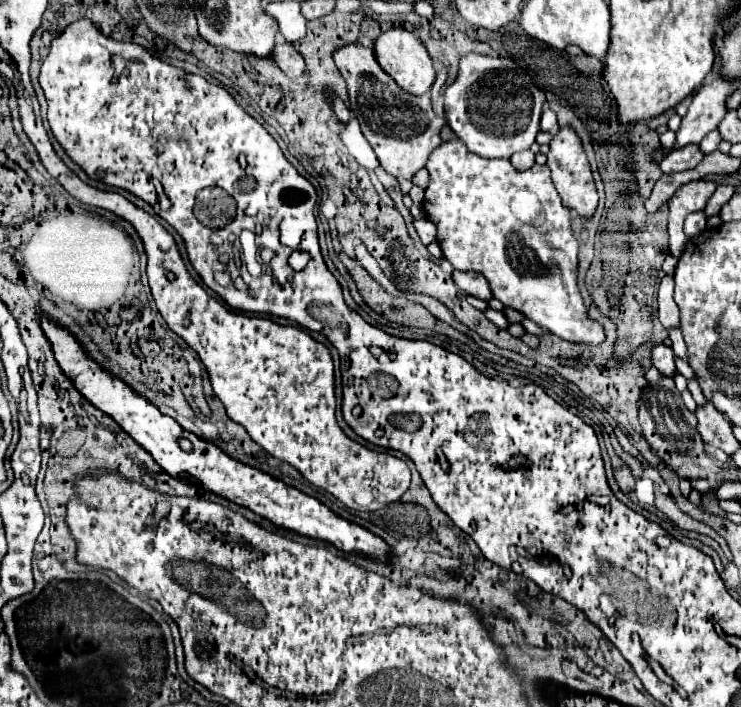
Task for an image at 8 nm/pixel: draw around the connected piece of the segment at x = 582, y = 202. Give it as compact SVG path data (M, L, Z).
M570 127L560 129L558 135L554 135L554 139L550 141L550 153L548 153L546 165L552 171L552 181L556 185L556 191L560 195L564 207L576 211L582 219L592 219L594 211L598 207L598 193L596 193L596 185L592 179L592 171L590 171L584 147L582 147L578 135Z

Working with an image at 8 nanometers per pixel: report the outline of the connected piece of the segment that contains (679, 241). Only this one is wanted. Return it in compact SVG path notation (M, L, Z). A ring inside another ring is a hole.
M690 181L676 189L672 199L668 201L670 207L670 223L668 223L668 233L670 233L670 253L674 257L680 257L688 237L682 233L682 225L688 213L692 211L704 211L708 199L714 193L714 183L712 181Z

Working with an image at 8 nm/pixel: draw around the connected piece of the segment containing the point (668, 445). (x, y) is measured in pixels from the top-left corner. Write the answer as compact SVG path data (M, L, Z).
M660 379L654 385L648 385L640 401L640 425L644 439L658 453L658 457L680 477L700 479L708 471L718 471L712 457L704 453L704 443L694 427L694 413L690 413L680 397L680 391L674 387L672 379Z

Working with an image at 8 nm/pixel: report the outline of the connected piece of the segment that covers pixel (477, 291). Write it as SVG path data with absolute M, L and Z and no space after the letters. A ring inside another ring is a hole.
M452 271L452 279L458 285L460 291L464 291L466 295L478 297L482 301L490 301L492 293L490 293L490 285L484 279L484 275L480 273L472 273L472 271Z

